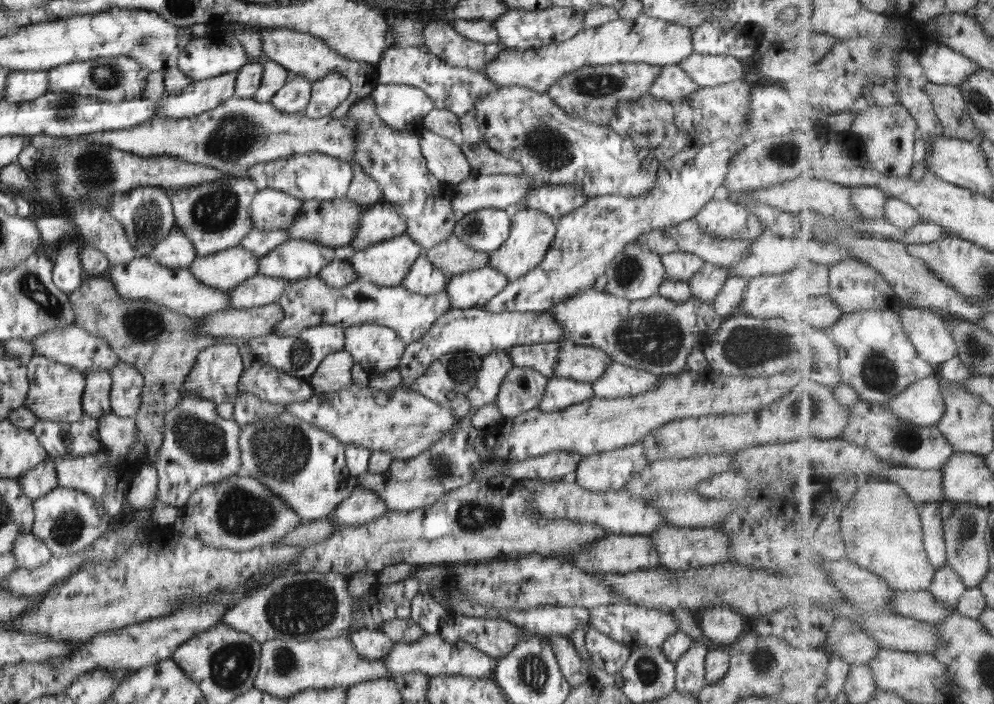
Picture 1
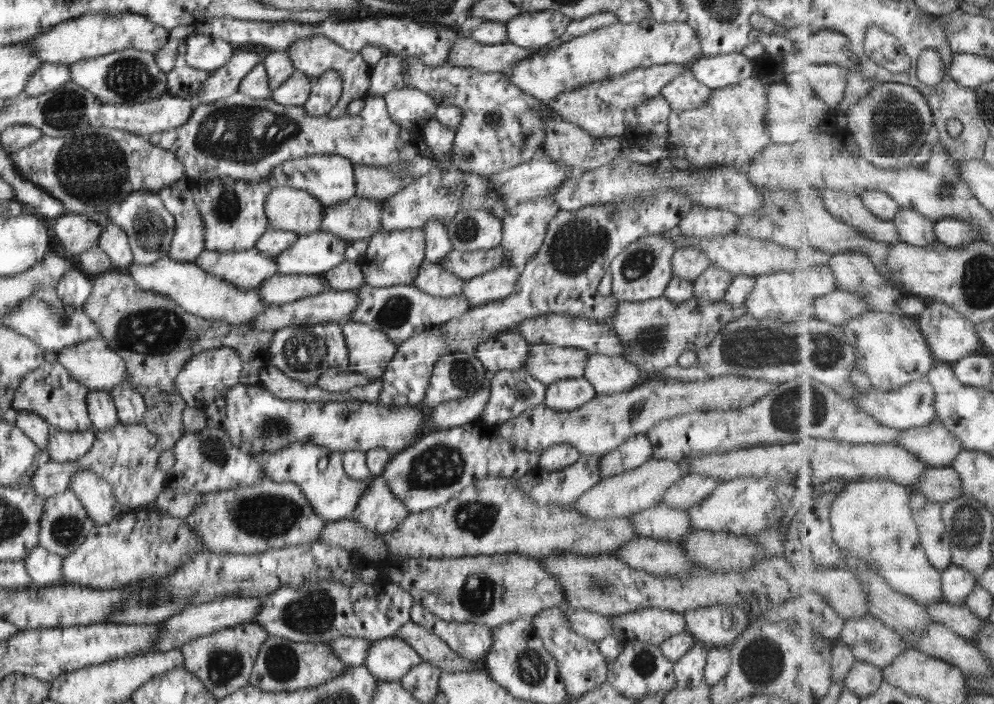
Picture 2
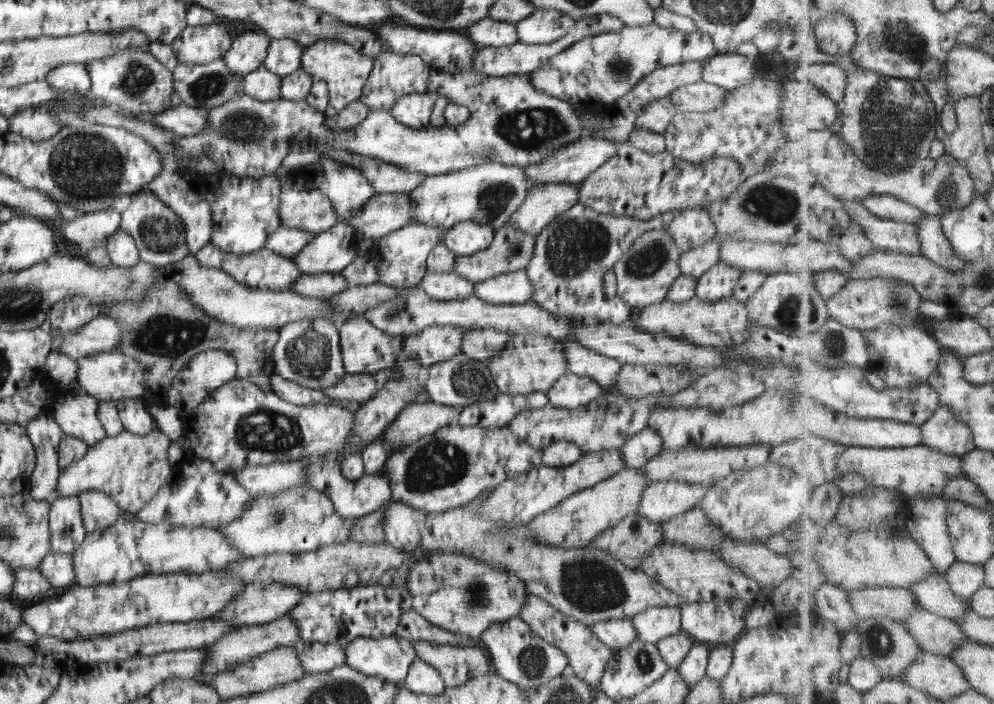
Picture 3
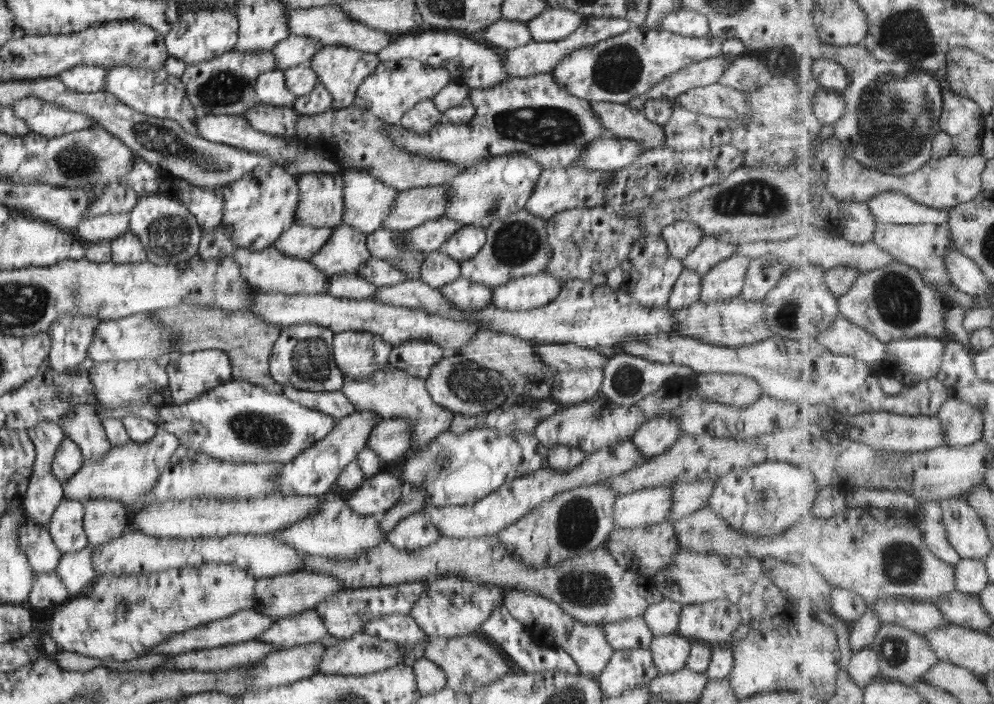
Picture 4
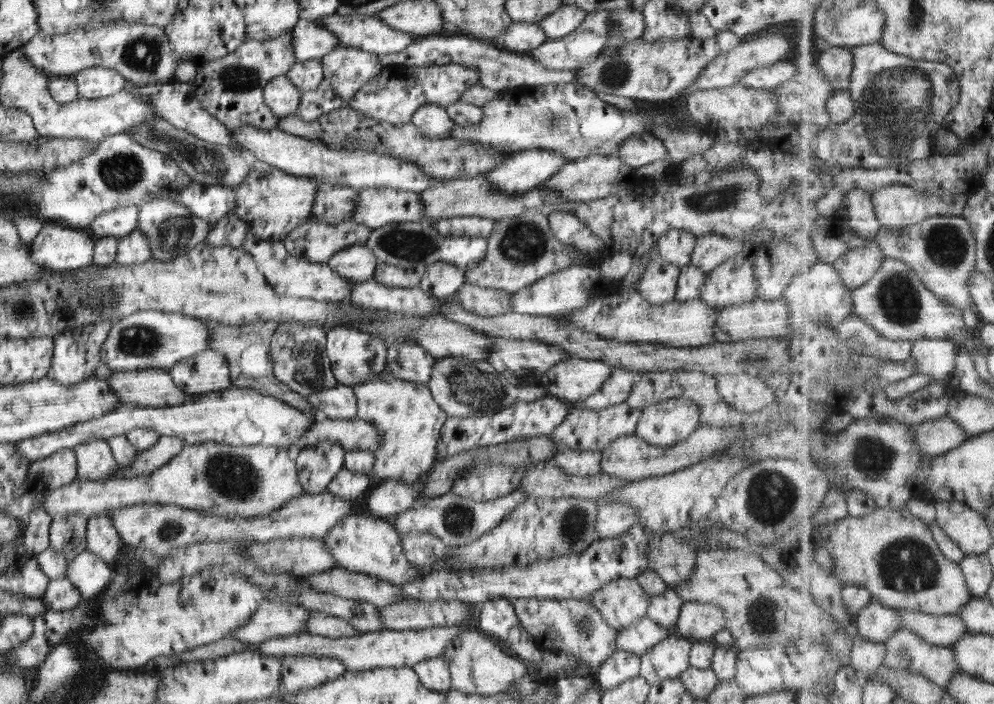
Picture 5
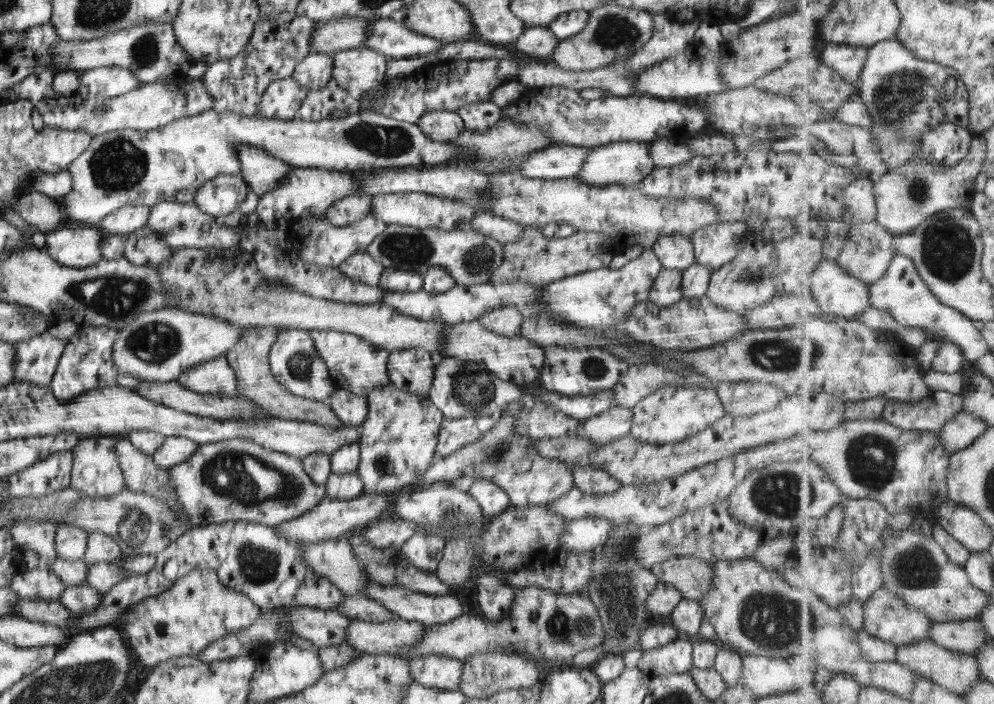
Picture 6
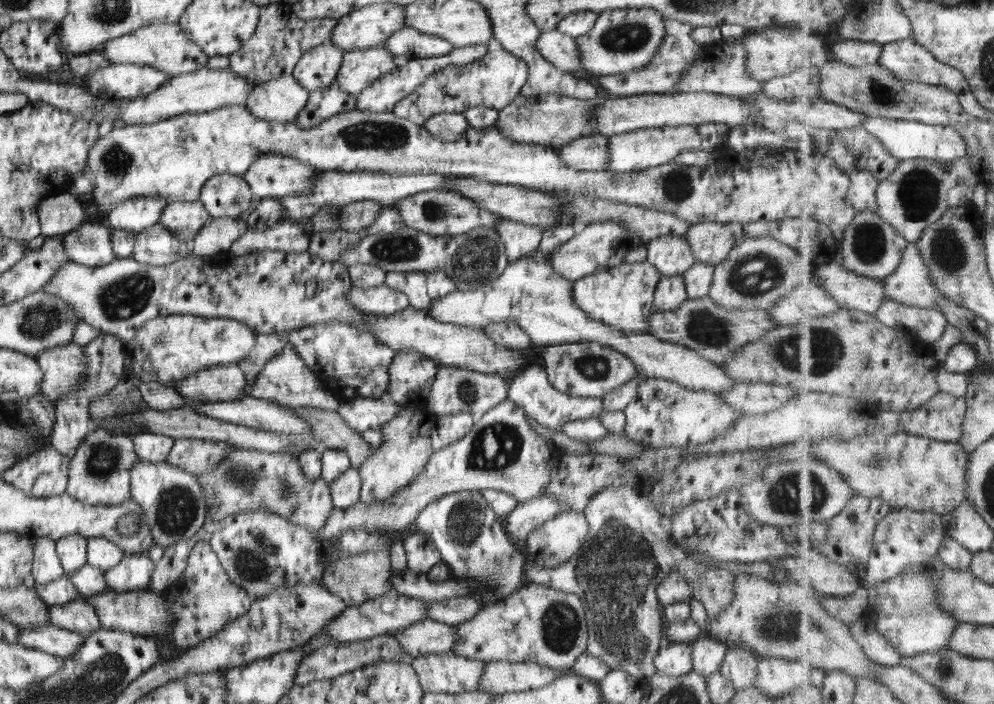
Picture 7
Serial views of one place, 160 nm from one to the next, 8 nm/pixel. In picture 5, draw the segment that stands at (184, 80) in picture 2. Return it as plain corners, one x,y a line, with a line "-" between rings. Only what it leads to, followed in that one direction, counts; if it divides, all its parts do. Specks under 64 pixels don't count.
291,31
269,40
255,40
247,37
233,52
226,54
223,58
204,62
197,67
196,78
191,82
194,88
193,98
212,117
221,122
228,131
235,130
240,126
252,126
261,129
274,128
277,126
278,118
263,103
262,88
273,77
285,75
295,62

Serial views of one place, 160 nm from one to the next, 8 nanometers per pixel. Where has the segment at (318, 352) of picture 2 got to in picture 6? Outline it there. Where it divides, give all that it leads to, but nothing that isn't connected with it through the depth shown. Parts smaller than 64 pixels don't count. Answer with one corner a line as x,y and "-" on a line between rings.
283,329
268,352
268,365
272,377
279,382
287,393
300,398
327,404
333,393
334,383
330,379
326,364
318,357
309,332
301,329

